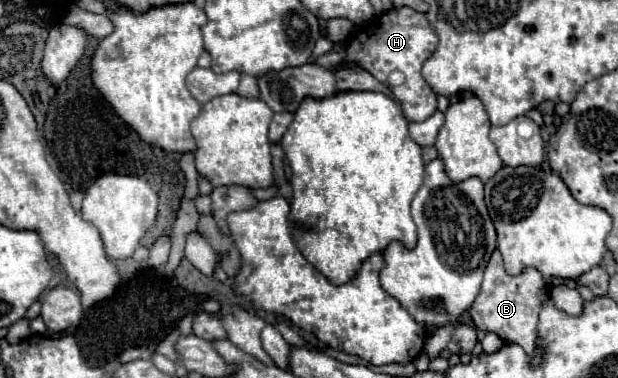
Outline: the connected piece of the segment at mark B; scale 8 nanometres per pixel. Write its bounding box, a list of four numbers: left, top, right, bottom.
[470,251,548,353]

